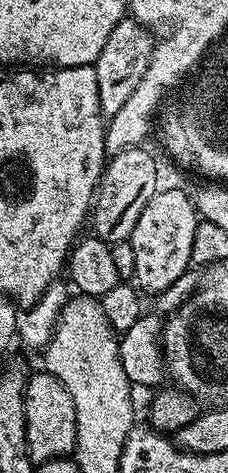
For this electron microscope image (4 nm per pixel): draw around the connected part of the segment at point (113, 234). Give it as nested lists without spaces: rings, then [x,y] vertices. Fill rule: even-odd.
[[[149,147],[125,148],[120,154],[109,157],[98,179],[98,186],[92,201],[93,235],[101,238],[105,244],[125,244],[132,230],[136,230],[136,221],[140,218],[148,198],[160,191],[158,184],[158,164],[149,152]]]

